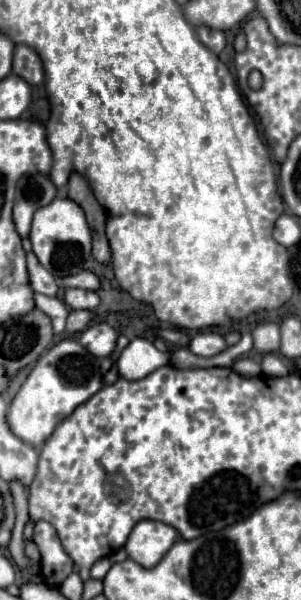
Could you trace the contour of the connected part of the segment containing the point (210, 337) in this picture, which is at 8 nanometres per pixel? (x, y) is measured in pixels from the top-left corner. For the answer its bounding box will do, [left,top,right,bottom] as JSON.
[188,332,228,356]

